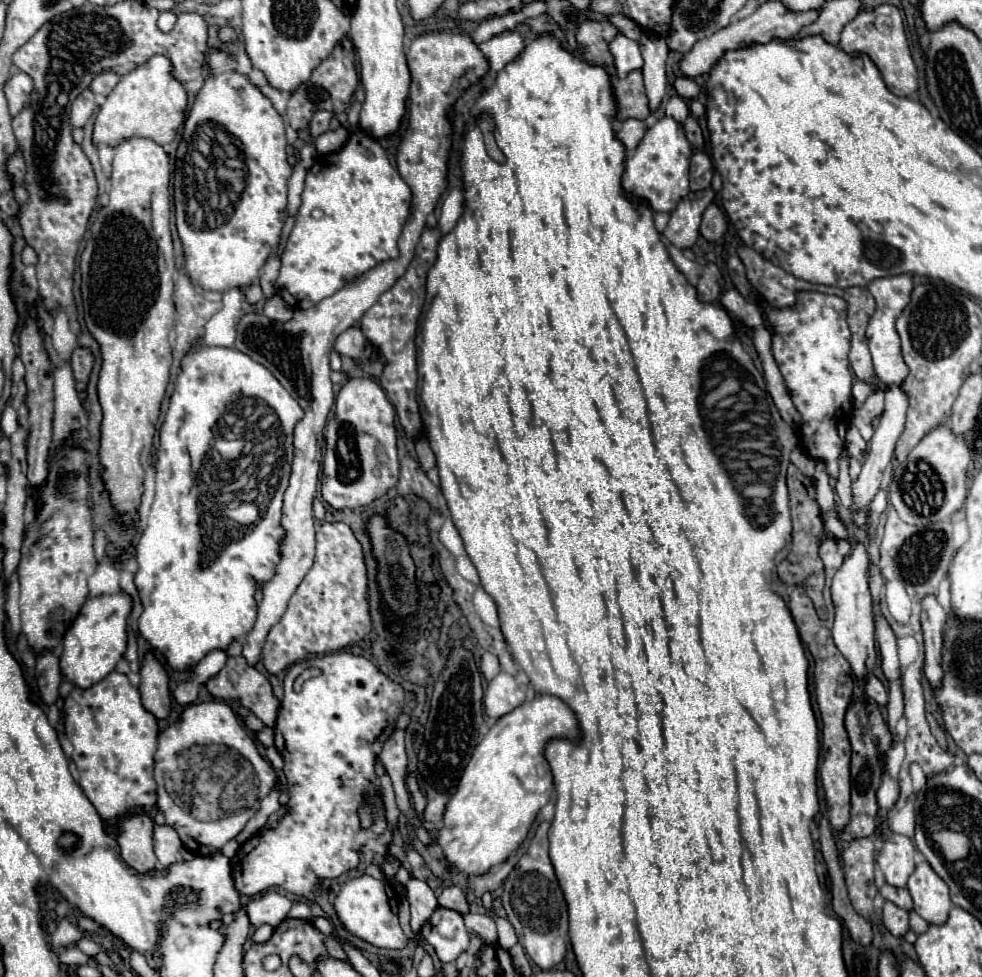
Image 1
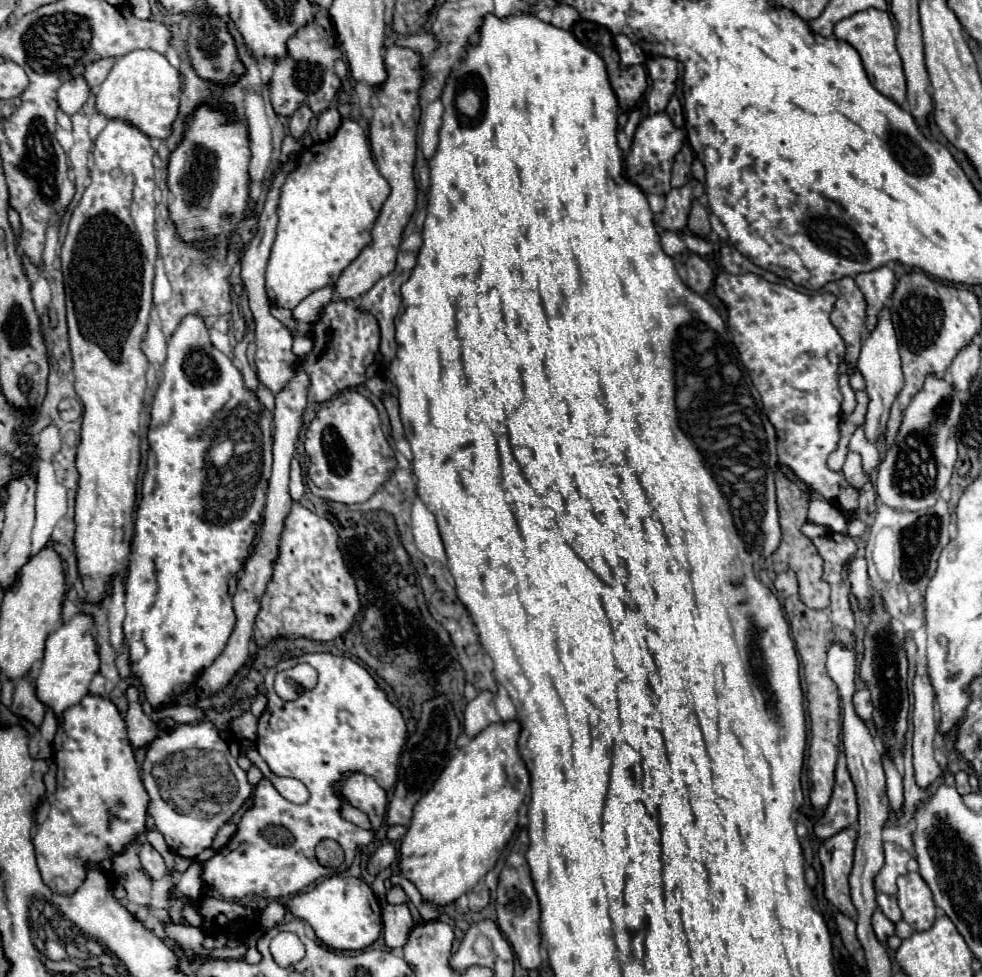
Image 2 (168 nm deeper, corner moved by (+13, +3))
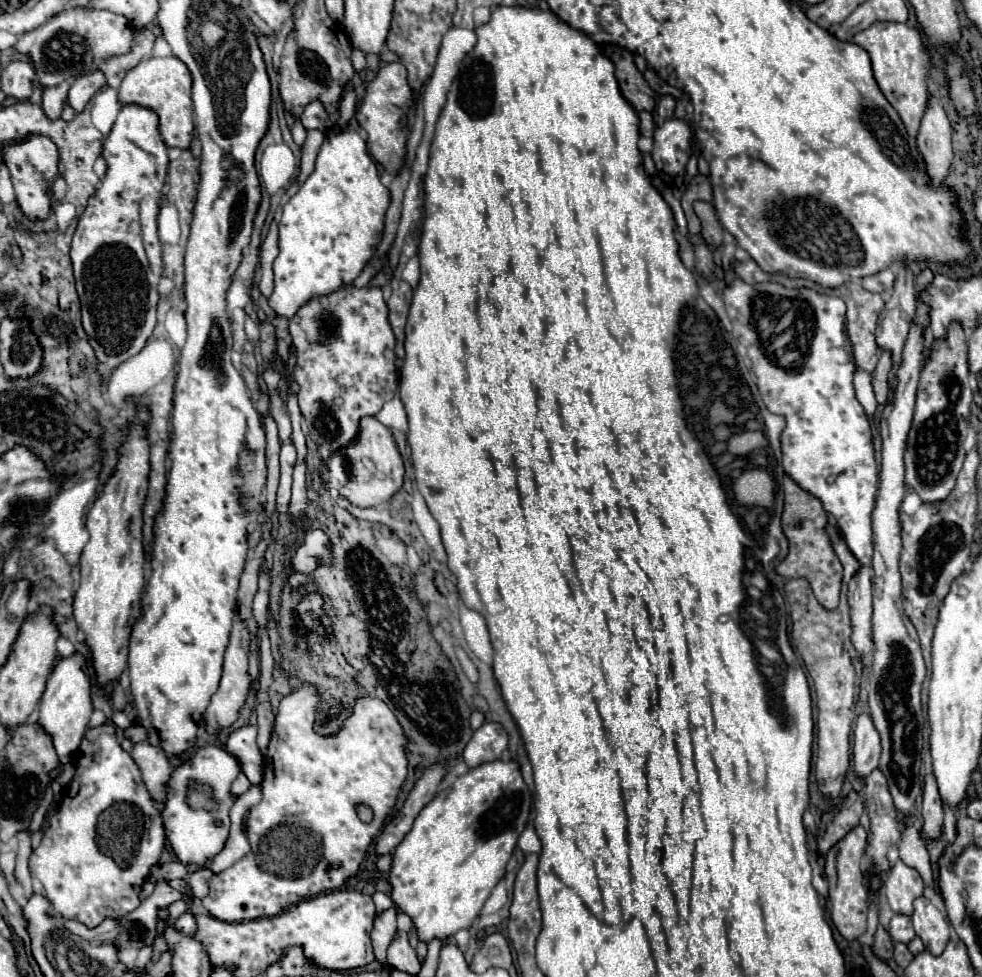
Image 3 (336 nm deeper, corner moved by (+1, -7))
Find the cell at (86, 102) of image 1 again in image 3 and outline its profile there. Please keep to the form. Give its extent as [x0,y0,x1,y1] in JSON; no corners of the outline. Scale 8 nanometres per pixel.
[69,72,105,112]

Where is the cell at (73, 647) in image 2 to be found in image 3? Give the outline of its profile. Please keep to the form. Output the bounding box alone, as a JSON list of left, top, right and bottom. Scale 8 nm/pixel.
[39,652,93,764]

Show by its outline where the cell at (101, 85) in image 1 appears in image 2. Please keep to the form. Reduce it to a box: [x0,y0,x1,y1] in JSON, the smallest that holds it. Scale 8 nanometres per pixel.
[85,58,115,92]

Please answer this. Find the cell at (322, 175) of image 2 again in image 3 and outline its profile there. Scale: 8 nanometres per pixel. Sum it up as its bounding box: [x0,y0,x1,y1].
[269,130,391,318]

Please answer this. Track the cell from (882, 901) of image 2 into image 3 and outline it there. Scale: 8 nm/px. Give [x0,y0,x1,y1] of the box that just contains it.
[889,914,915,944]

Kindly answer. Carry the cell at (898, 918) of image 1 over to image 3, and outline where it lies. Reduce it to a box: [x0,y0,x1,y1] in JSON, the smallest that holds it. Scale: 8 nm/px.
[873,926,893,960]

